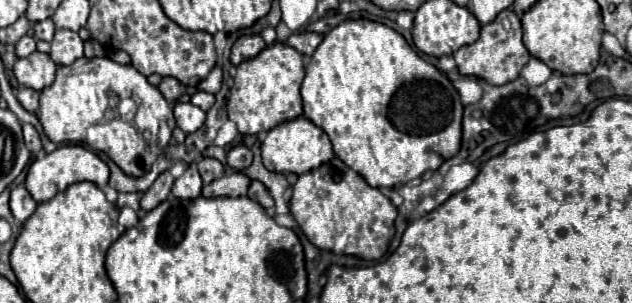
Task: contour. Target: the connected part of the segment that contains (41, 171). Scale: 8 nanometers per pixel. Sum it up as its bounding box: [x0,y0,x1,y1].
[25,146,109,202]

